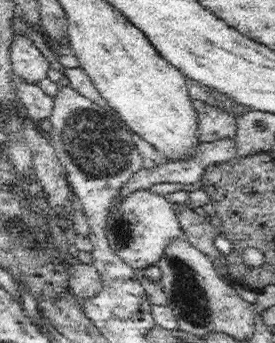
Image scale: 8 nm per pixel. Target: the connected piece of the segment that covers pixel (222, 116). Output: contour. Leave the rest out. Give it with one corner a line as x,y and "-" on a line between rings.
192,100
200,119
199,139
201,142
214,142
220,138
235,138
236,115
200,100

